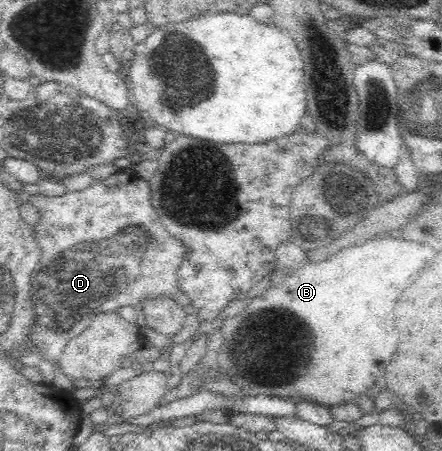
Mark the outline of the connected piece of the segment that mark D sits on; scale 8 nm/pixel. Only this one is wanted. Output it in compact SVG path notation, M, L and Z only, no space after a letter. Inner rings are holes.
M120 169L106 179L94 180L91 185L80 191L68 191L61 196L34 194L28 200L40 213L33 227L41 258L30 281L36 319L30 329L30 341L39 353L54 365L54 382L58 390L73 391L72 378L60 368L64 347L90 327L96 315L116 312L120 307L131 305L139 310L146 299L169 297L184 307L189 304L188 296L176 283L176 269L182 263L184 247L168 233L154 206L151 204L149 182L140 179L130 169ZM156 247L160 259L148 259L148 251Z

